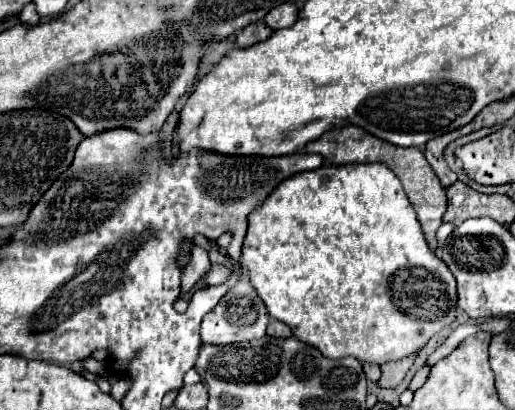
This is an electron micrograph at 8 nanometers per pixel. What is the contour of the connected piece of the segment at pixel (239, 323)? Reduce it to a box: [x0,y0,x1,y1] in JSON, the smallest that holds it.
[202,280,268,344]

